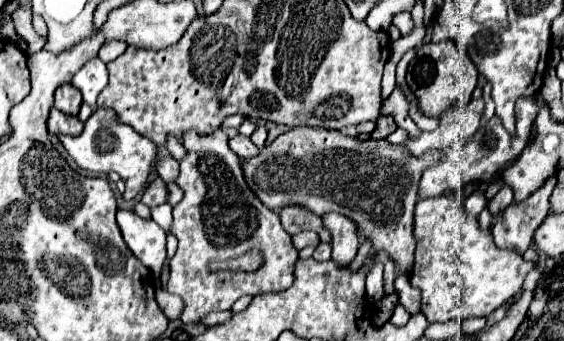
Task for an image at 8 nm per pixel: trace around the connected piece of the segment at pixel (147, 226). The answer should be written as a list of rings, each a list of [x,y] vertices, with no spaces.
[[[133,210],[117,212],[117,226],[129,250],[147,266],[153,274],[161,272],[161,264],[167,258],[165,230],[153,220],[139,218]]]

